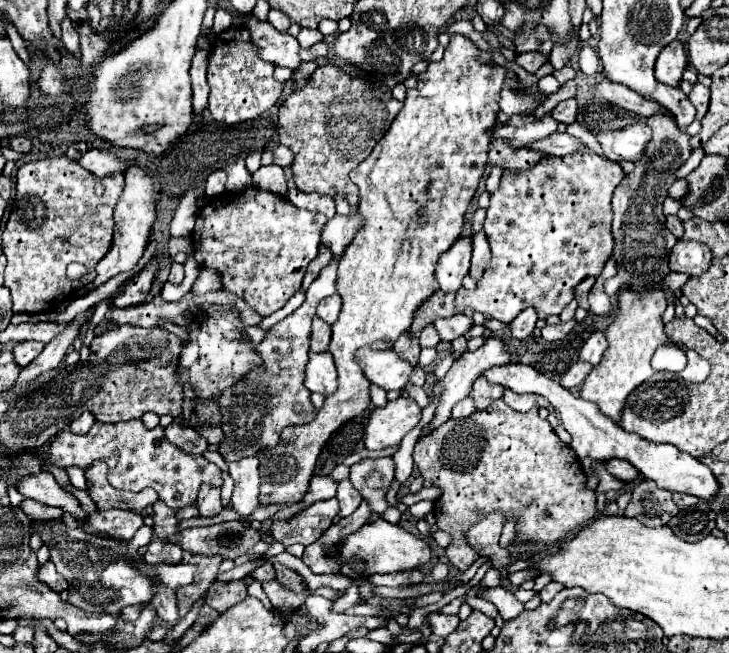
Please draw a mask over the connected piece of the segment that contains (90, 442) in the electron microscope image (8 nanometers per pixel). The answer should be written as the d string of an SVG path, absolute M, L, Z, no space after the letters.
M140 420L136 422L118 422L118 424L102 424L96 422L86 436L72 434L70 430L62 430L50 444L48 458L50 464L58 468L78 466L84 472L94 464L112 458L118 454L118 462L108 470L108 482L118 490L140 492L144 488L154 488L160 500L170 508L192 506L198 498L198 490L202 484L210 484L214 488L222 486L222 476L216 464L208 462L204 456L186 454L178 446L170 444L165 438L164 428L160 425L146 430Z

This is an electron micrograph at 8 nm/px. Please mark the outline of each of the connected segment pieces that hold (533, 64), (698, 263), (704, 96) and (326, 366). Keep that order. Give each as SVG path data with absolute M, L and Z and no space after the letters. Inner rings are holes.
M529 52L516 56L516 63L530 73L535 73L548 58L539 52Z
M678 240L670 252L670 270L684 272L688 276L700 276L708 270L712 262L712 252L702 242Z
M700 82L694 84L692 92L688 94L688 100L694 104L696 108L696 120L702 120L706 110L708 110L708 100L710 100L710 90L706 86L702 86Z
M310 352L310 362L306 366L304 384L308 386L310 392L318 392L322 396L328 396L338 388L336 366L330 352L324 352L324 354Z

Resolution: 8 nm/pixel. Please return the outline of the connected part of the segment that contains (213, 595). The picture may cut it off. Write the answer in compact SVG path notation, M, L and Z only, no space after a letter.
M242 580L238 582L228 582L228 584L222 584L222 582L214 582L208 592L206 592L206 604L210 604L212 608L216 608L218 612L226 612L230 610L232 606L236 606L236 602L244 600L248 596L246 592L246 586Z

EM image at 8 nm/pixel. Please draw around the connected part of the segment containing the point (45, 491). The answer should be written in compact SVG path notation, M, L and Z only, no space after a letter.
M40 472L40 474L30 474L30 476L20 478L20 486L16 486L16 490L26 498L38 500L40 504L58 506L64 510L64 514L74 514L74 518L78 518L80 522L82 522L82 518L88 518L86 512L82 510L80 502L72 494L64 492L56 484L56 480L50 472Z

